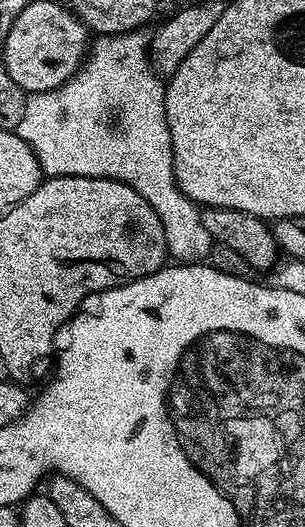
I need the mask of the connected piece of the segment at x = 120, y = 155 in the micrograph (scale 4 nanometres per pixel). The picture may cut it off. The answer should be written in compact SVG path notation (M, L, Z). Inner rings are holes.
M137 30L123 32L120 36L93 39L84 63L72 79L49 92L33 92L25 99L24 117L18 131L34 150L45 177L110 178L134 186L134 190L138 190L138 194L142 194L142 198L154 206L154 214L158 214L162 222L169 257L182 264L198 264L208 260L214 241L210 230L206 230L202 222L201 209L193 200L186 198L186 194L182 194L174 178L174 150L164 105L165 85L150 59L150 40L144 34ZM115 112L116 128L111 120Z

